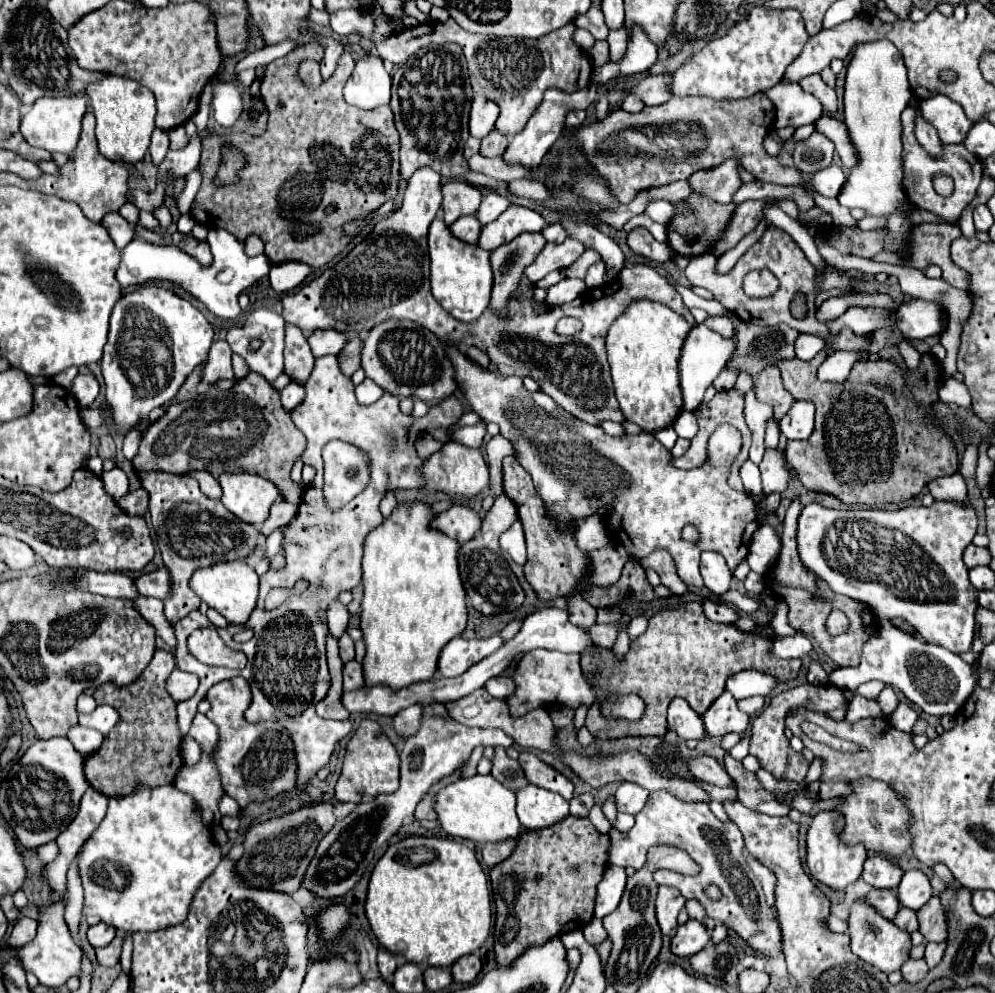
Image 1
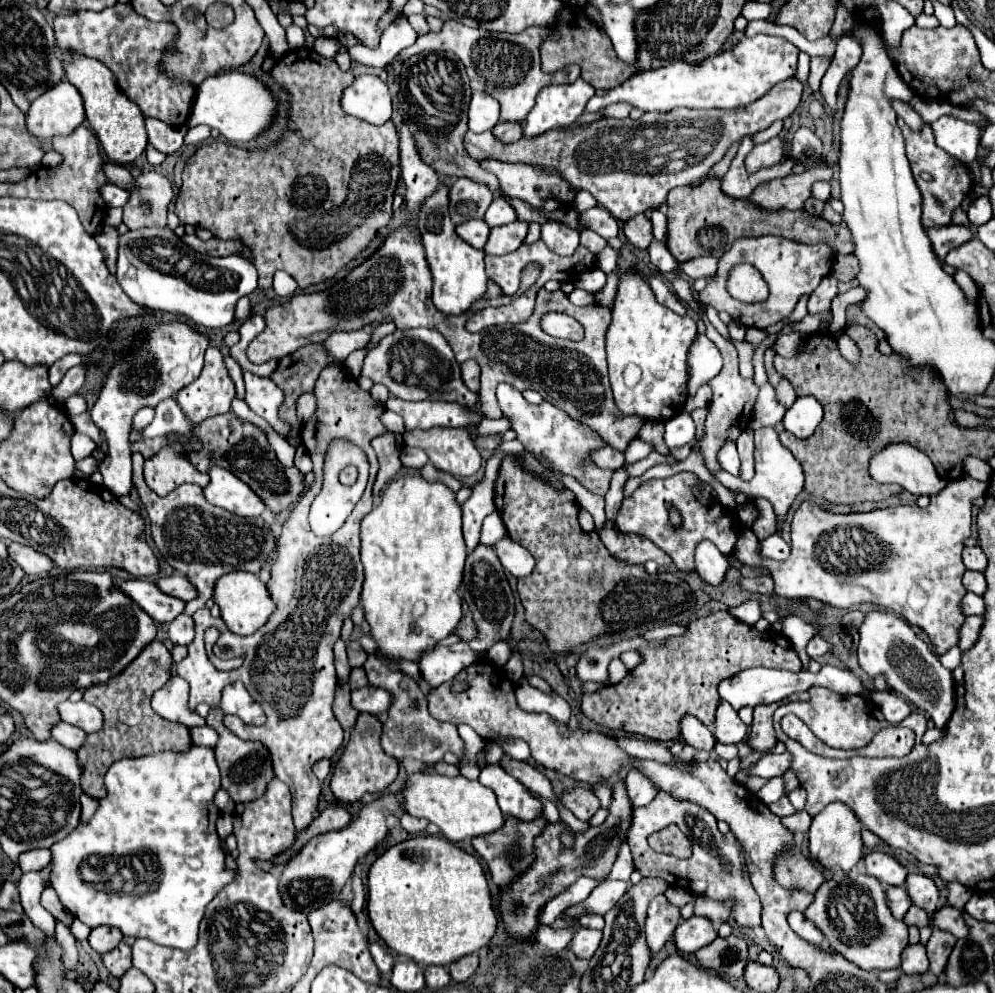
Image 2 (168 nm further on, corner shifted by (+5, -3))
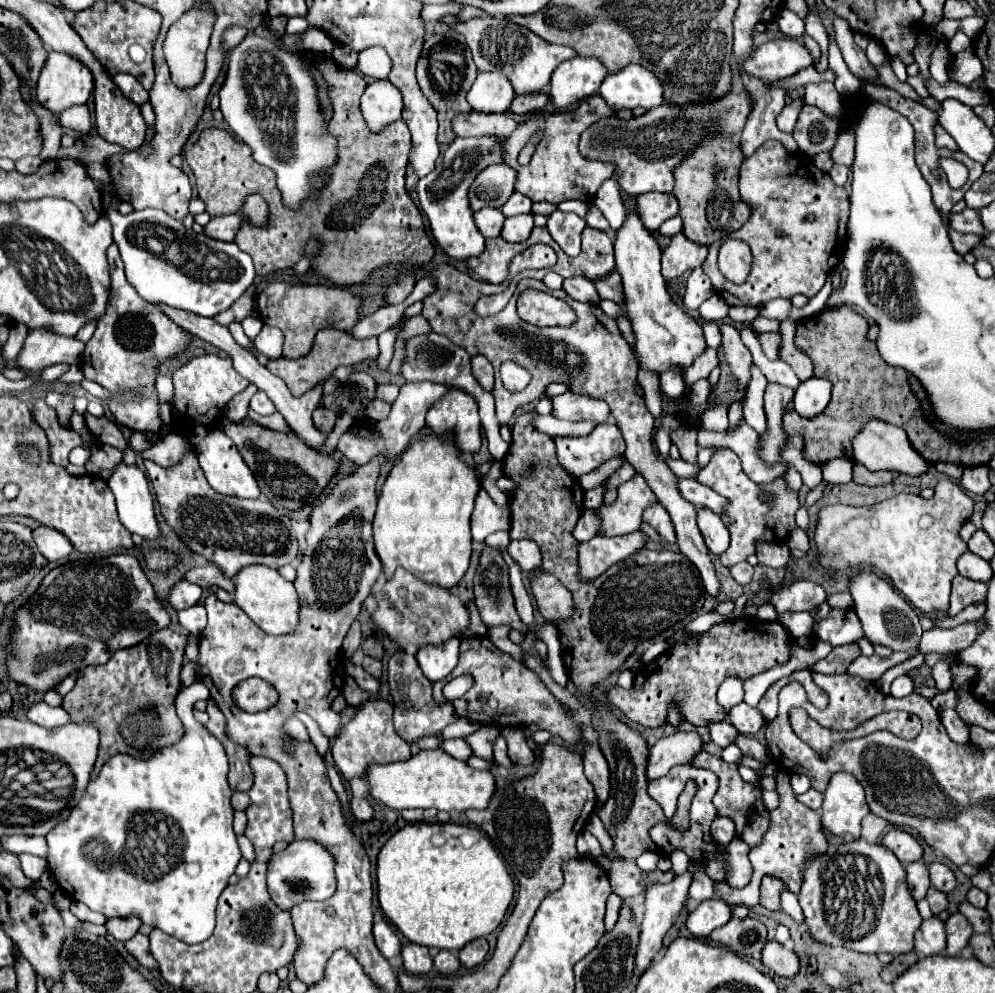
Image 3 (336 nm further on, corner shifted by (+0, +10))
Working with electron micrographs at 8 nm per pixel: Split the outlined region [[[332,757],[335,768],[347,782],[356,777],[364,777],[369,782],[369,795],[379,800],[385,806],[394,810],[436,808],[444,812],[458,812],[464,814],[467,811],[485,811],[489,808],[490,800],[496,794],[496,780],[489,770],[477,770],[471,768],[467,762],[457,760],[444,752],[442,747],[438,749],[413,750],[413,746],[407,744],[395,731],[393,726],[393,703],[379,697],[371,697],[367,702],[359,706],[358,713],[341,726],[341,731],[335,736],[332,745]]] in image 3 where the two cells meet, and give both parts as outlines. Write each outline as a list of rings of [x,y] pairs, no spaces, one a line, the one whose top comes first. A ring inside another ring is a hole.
[[[376,696],[363,702],[354,718],[341,726],[341,731],[335,736],[331,748],[335,768],[346,782],[356,777],[364,777],[367,767],[371,765],[408,760],[413,750],[413,746],[407,744],[395,731],[393,703]]]
[[[438,749],[412,750],[408,760],[386,765],[371,765],[365,775],[369,782],[369,795],[394,810],[436,808],[444,812],[485,811],[496,794],[496,780],[489,770],[471,768],[467,762],[457,760]]]

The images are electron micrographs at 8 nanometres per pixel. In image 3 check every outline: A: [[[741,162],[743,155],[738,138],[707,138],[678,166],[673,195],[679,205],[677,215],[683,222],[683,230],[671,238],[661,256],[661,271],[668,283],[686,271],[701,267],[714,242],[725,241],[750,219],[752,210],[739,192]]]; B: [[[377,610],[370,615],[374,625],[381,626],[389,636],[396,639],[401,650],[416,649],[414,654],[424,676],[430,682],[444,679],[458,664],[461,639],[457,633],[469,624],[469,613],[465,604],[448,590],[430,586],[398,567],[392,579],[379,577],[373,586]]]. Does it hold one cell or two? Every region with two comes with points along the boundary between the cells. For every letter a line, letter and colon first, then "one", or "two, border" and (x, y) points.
A: two, border (682, 232), (688, 239), (708, 247)
B: two, border (456, 637), (450, 636), (438, 644), (428, 644), (416, 649)

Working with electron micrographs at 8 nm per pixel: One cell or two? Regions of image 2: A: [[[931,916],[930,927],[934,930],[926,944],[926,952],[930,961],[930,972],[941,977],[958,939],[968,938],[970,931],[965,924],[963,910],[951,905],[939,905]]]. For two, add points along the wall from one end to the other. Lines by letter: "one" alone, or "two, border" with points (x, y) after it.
A: two, border (934, 929), (941, 928), (946, 930), (957, 940)

